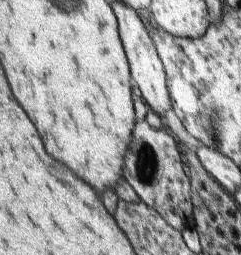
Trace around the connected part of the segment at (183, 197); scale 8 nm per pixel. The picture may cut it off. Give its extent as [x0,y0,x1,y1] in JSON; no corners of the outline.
[122,120,193,231]

